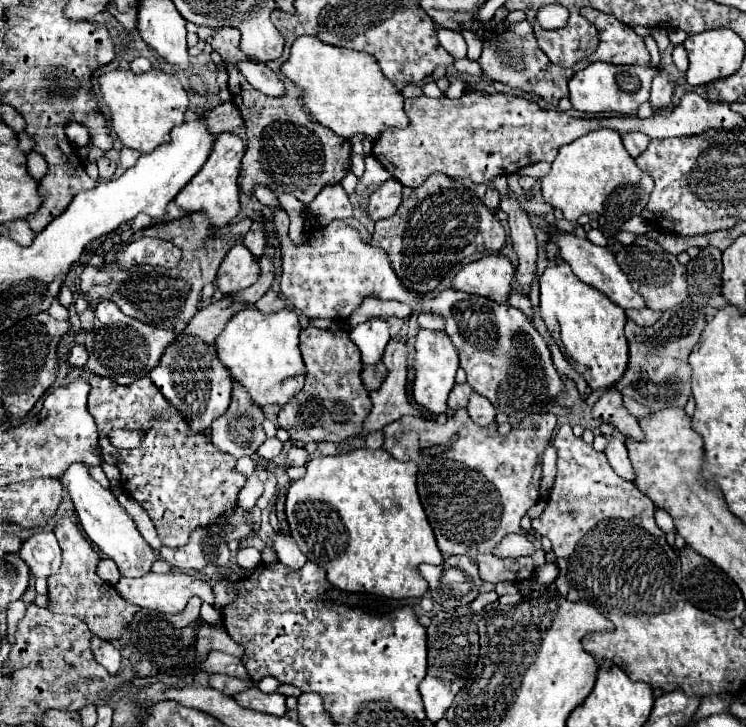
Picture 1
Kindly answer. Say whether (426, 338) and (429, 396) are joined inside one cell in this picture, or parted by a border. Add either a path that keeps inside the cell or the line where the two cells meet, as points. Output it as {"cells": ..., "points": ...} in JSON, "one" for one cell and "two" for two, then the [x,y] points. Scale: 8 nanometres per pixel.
{"cells":"one","points":[[422,394]]}

